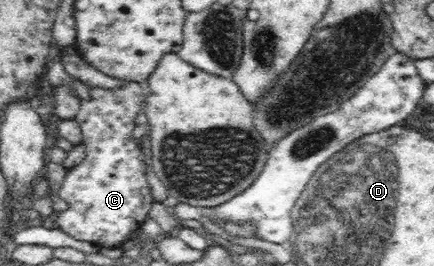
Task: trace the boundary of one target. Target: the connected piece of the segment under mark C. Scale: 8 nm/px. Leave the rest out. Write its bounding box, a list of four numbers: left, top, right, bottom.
[55,80,154,248]

